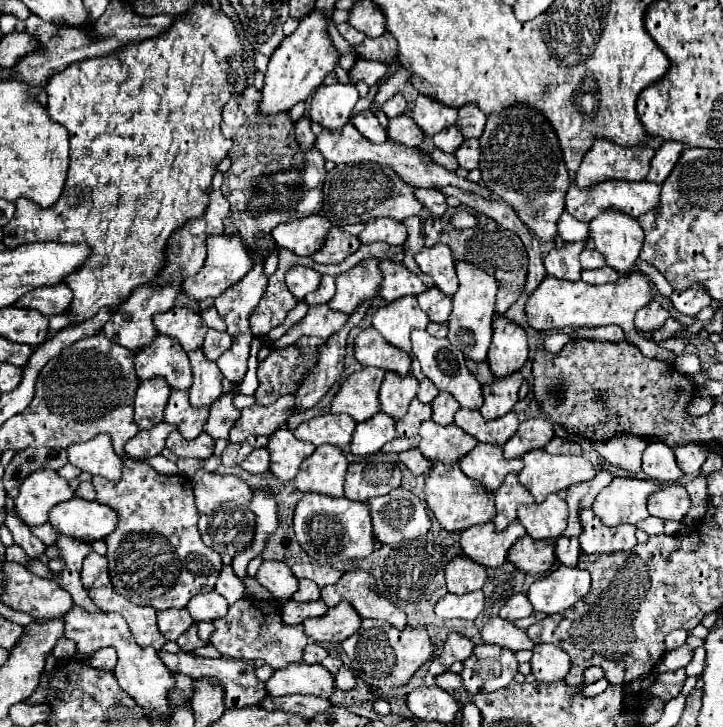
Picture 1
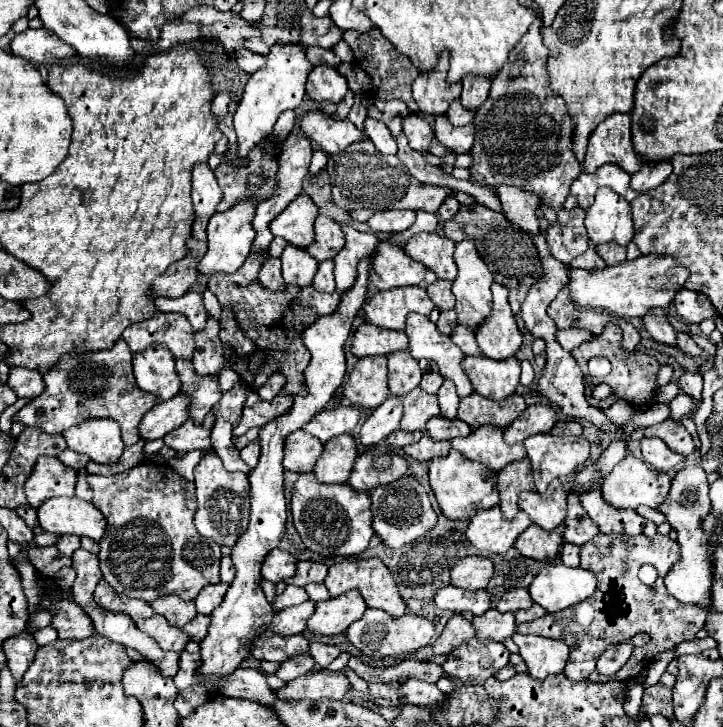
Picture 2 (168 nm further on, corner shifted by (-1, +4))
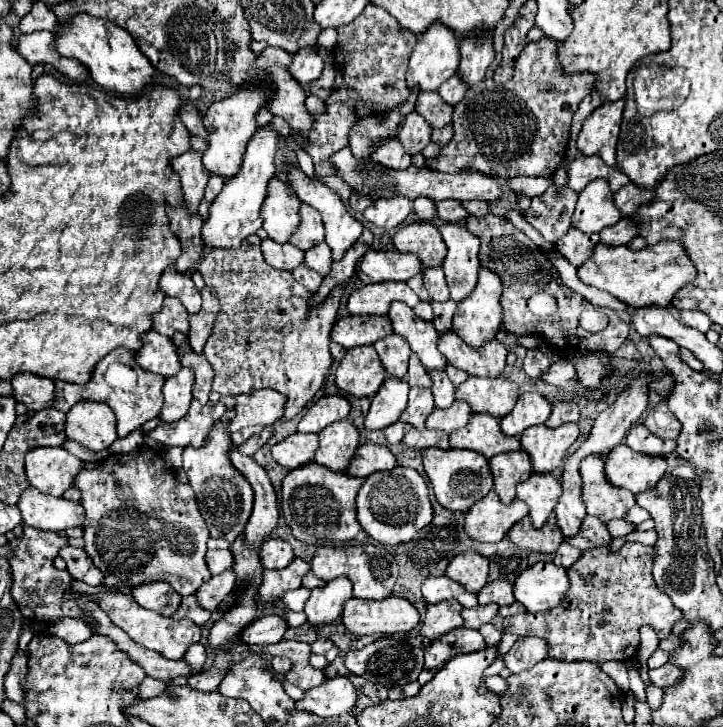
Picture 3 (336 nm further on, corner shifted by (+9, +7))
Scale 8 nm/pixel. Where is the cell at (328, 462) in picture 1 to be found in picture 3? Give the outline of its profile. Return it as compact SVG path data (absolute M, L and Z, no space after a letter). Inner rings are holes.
M336 421L318 433L320 445L314 463L334 473L344 473L358 447L358 429L350 421Z

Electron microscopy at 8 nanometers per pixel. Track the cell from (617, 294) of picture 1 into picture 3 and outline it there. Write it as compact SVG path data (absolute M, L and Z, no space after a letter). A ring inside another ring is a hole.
M660 241L658 245L632 251L626 245L606 249L606 245L596 245L592 257L586 265L578 267L578 279L584 285L602 289L626 305L634 309L642 307L668 307L672 303L674 293L686 285L686 281L694 279L694 263L682 245L674 241Z

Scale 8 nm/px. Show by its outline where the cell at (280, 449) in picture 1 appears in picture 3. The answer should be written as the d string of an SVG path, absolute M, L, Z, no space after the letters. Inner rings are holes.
M292 433L284 441L272 447L272 457L286 469L296 469L312 463L314 451L318 449L318 435Z

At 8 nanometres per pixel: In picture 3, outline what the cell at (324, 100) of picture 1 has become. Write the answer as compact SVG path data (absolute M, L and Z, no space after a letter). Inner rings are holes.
M304 47L294 55L294 61L288 71L300 85L310 85L322 75L322 69L324 63L316 53L316 47Z

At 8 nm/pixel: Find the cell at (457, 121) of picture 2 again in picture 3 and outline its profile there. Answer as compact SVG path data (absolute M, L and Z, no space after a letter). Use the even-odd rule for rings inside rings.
M454 75L454 77L450 77L450 81L442 83L442 87L438 89L438 93L440 93L440 97L444 99L444 103L448 103L448 105L454 107L458 101L462 101L466 89L468 89L468 87L462 85L462 81L458 79L458 75Z

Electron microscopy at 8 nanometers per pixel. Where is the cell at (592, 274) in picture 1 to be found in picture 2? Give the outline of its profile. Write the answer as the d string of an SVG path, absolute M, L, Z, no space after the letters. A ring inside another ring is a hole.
M590 242L588 246L588 252L580 254L576 260L572 260L570 268L584 268L584 270L600 270L604 268L604 260L600 260L598 252L596 252L596 246Z

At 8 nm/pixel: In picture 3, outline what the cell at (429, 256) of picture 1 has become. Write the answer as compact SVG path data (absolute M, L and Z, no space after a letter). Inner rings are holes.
M414 221L396 231L392 237L394 247L402 253L414 253L422 267L442 267L446 257L446 245L436 225L430 221Z

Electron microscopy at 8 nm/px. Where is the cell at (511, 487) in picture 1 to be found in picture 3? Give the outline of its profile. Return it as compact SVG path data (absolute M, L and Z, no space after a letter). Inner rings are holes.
M518 449L518 451L496 455L488 463L494 475L494 491L498 493L500 503L510 505L516 497L516 485L532 475L528 453Z

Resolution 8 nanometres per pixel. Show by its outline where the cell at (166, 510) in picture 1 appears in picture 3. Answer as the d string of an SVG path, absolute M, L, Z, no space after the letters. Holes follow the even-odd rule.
M138 447L126 455L110 455L100 461L94 471L82 469L74 479L74 487L80 489L80 503L86 509L84 549L94 565L104 573L104 587L134 589L144 583L166 581L176 593L186 597L212 577L204 559L210 535L194 501L194 491L188 483L180 483L176 479L176 473L166 467L160 453L154 453L148 447Z

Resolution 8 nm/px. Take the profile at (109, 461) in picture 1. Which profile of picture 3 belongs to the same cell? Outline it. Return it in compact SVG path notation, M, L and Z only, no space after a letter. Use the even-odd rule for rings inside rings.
M80 403L66 413L66 439L84 445L90 451L108 449L116 439L114 411L104 403Z

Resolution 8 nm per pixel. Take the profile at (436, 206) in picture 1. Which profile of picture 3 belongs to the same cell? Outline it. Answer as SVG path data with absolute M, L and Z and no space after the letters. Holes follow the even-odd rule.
M442 199L442 201L436 201L436 211L438 211L438 219L442 221L462 221L464 217L468 217L466 209L460 205L460 201L454 201L454 199Z

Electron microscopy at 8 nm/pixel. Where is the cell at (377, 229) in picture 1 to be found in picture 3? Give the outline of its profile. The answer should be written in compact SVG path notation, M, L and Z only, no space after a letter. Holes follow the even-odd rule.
M394 197L394 199L376 199L362 215L376 227L392 231L410 215L410 211L412 211L410 199Z

